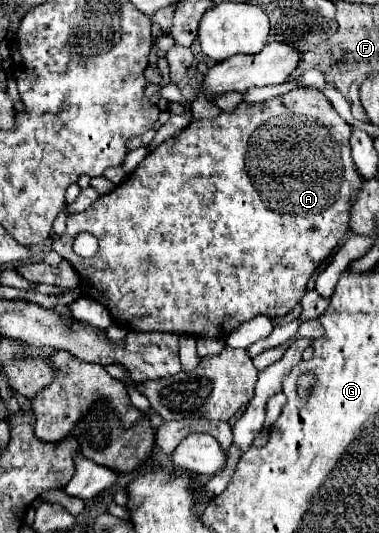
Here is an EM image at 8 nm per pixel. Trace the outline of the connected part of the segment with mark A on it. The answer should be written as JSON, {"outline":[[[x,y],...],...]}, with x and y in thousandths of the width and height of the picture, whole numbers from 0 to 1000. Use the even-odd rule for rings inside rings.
{"outline":[[[770,167],[755,178],[728,178],[691,197],[654,197],[639,189],[617,208],[580,208],[580,216],[565,223],[512,223],[470,253],[438,261],[406,283],[396,283],[359,313],[359,321],[322,340],[322,347],[306,347],[290,362],[259,370],[253,381],[227,396],[185,403],[169,441],[142,452],[137,463],[206,508],[216,553],[280,572],[301,602],[332,617],[449,621],[470,629],[591,636],[591,629],[628,617],[644,602],[665,598],[681,587],[697,587],[718,598],[744,595],[786,572],[807,546],[807,527],[844,497],[855,497],[876,482],[881,467],[897,460],[908,437],[918,433],[923,377],[945,358],[945,347],[955,347],[955,328],[945,325],[923,295],[923,246],[929,238],[892,216],[876,193],[839,167]],[[216,433],[232,433],[259,448],[259,471],[243,486],[222,486],[190,471],[195,448]]]}

